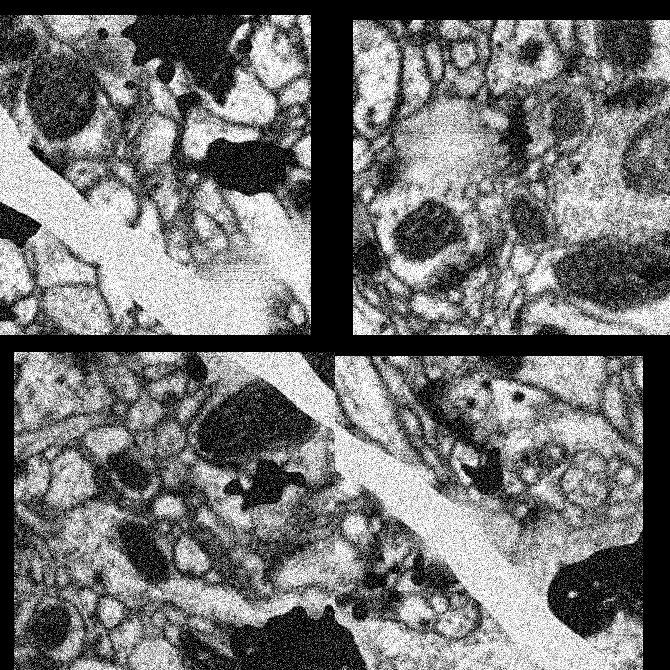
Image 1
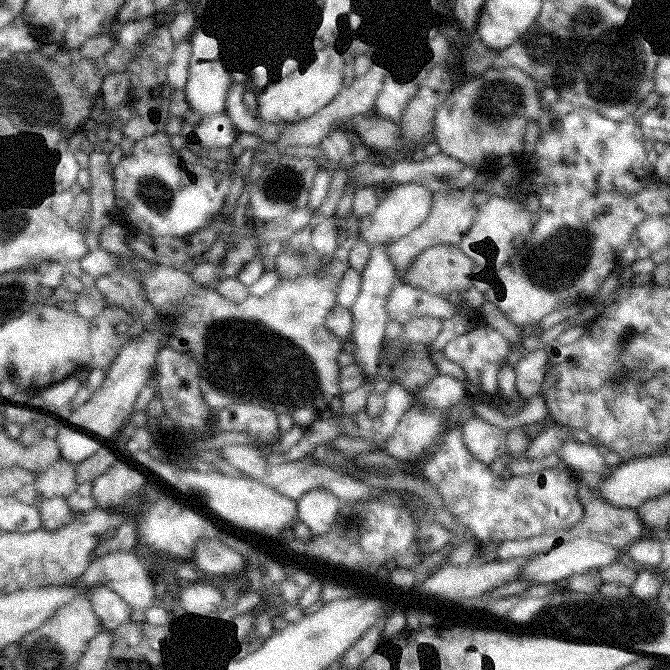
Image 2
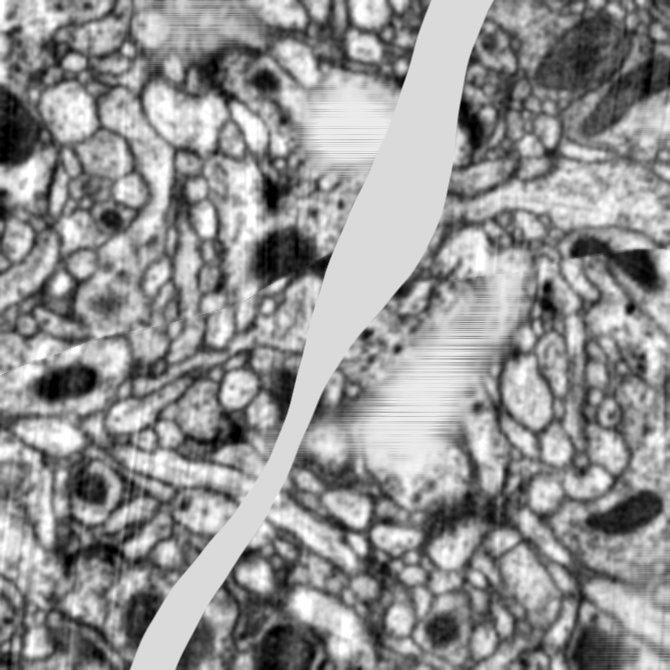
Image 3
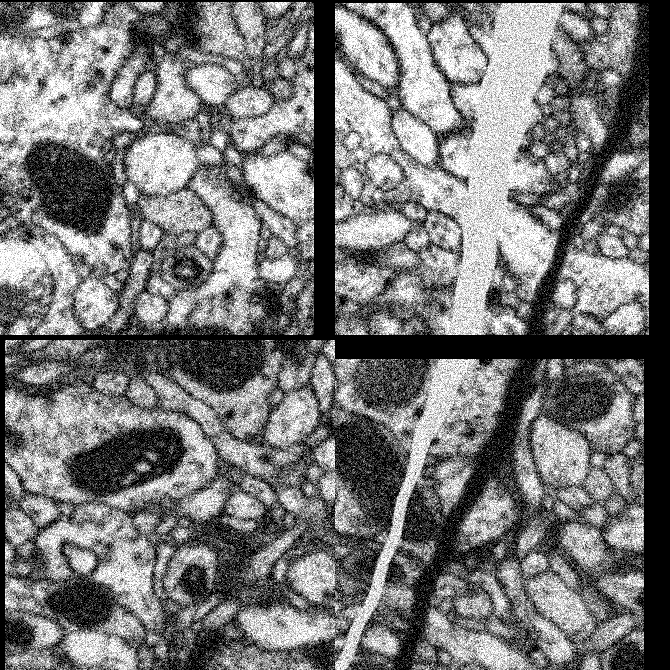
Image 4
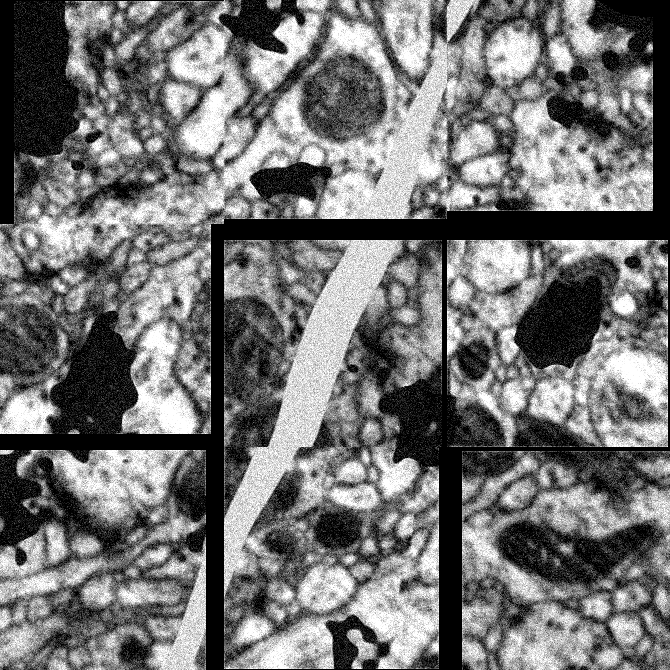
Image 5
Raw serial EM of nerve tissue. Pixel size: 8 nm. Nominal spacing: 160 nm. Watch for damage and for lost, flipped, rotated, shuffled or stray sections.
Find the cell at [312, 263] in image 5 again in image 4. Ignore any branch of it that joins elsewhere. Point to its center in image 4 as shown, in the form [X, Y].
[371, 231]

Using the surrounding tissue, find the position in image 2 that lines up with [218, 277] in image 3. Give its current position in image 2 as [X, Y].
[323, 384]

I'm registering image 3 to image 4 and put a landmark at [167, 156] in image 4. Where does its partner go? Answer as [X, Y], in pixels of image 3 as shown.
[92, 98]

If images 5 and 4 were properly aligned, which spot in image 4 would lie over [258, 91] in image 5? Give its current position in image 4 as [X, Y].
[406, 97]

